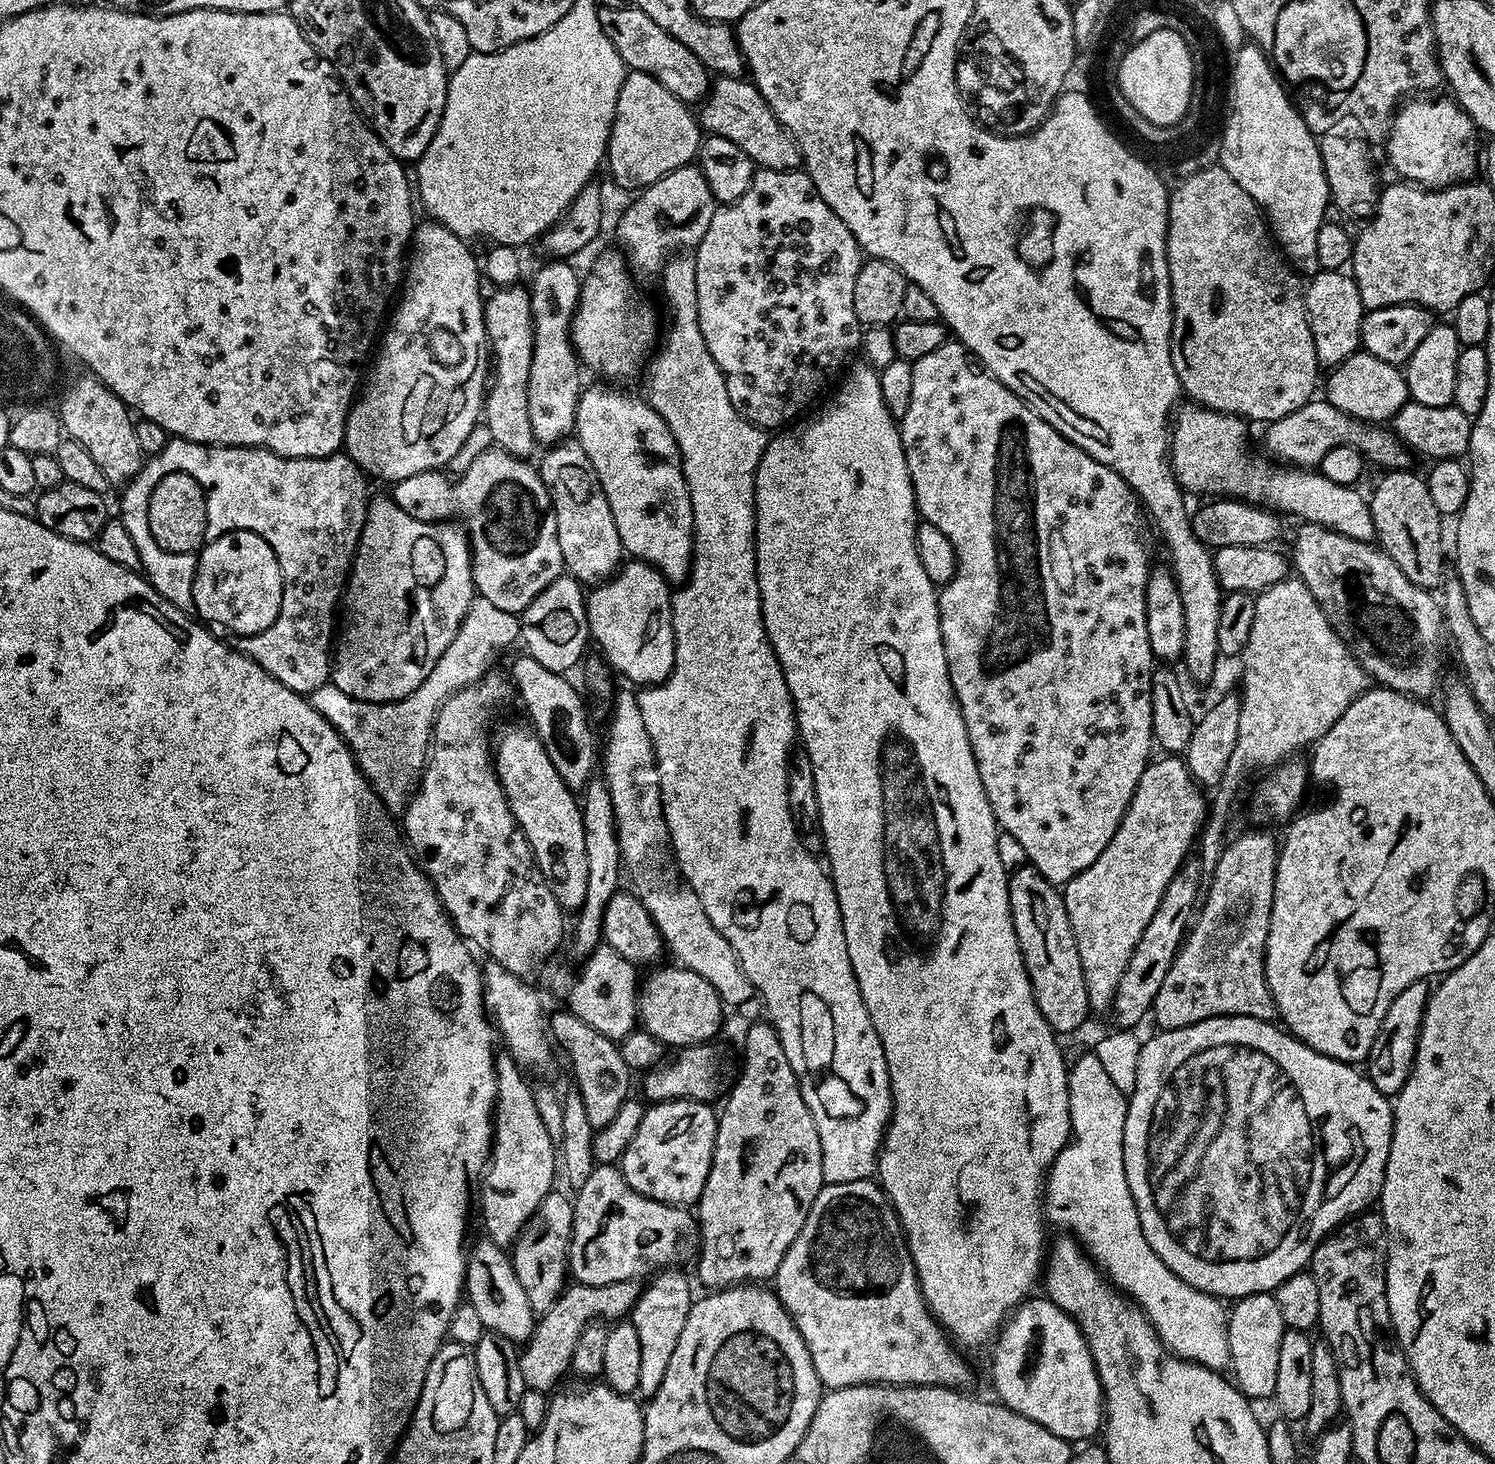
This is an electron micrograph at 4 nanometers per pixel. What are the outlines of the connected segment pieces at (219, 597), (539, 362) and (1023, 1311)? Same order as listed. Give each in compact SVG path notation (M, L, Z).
M232 529L217 537L207 541L197 555L193 579L195 613L203 621L216 622L242 638L255 636L268 629L281 610L284 576L277 556L254 531Z
M556 258L548 262L548 272L537 267L530 288L536 291L536 307L532 309L532 337L534 338L534 358L530 362L528 379L528 409L530 426L537 441L544 446L555 446L576 426L576 407L580 401L582 365L572 347L572 315L568 308L576 311L572 296L579 300L581 277L572 280L577 269L571 263Z
M1029 1298L1004 1321L992 1352L992 1384L999 1403L1069 1442L1088 1442L1104 1427L1104 1391L1075 1320L1054 1301Z

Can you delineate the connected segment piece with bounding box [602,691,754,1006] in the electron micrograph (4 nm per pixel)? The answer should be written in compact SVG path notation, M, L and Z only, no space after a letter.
M635 691L615 693L614 703L611 705L612 721L608 724L608 741L605 744L603 741L602 744L602 777L613 798L623 867L627 875L628 872L632 875L640 900L654 918L669 951L673 951L680 959L677 961L694 974L706 978L706 982L710 982L710 986L718 990L725 1005L744 1004L754 996L754 989L735 949L712 925L710 918L704 913L702 902L691 888L683 883L667 884L663 874L656 872L667 860L669 863L670 841L660 797L656 755L650 734L646 734L642 710L638 710L636 698Z

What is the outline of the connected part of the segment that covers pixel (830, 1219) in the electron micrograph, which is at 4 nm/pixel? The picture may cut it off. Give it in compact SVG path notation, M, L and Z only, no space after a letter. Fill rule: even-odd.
M875 1179L855 1180L841 1184L825 1184L821 1188L818 1198L814 1198L814 1206L794 1242L786 1250L786 1258L778 1266L774 1277L774 1290L784 1303L784 1308L796 1321L808 1352L812 1355L814 1368L825 1389L845 1388L855 1384L883 1384L885 1386L939 1386L941 1388L963 1389L963 1384L972 1380L972 1368L964 1361L965 1353L954 1343L945 1327L932 1314L928 1301L920 1289L920 1279L916 1276L916 1266L908 1249L908 1241L904 1239L904 1230L900 1226L900 1217L888 1200L883 1188Z

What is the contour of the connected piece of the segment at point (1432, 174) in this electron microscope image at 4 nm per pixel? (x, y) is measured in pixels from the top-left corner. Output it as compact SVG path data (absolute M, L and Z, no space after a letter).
M1416 94L1405 99L1397 107L1386 133L1388 160L1397 172L1397 177L1426 188L1448 188L1451 184L1462 184L1473 179L1478 172L1478 148L1476 152L1476 123L1464 113L1455 99L1441 94Z

